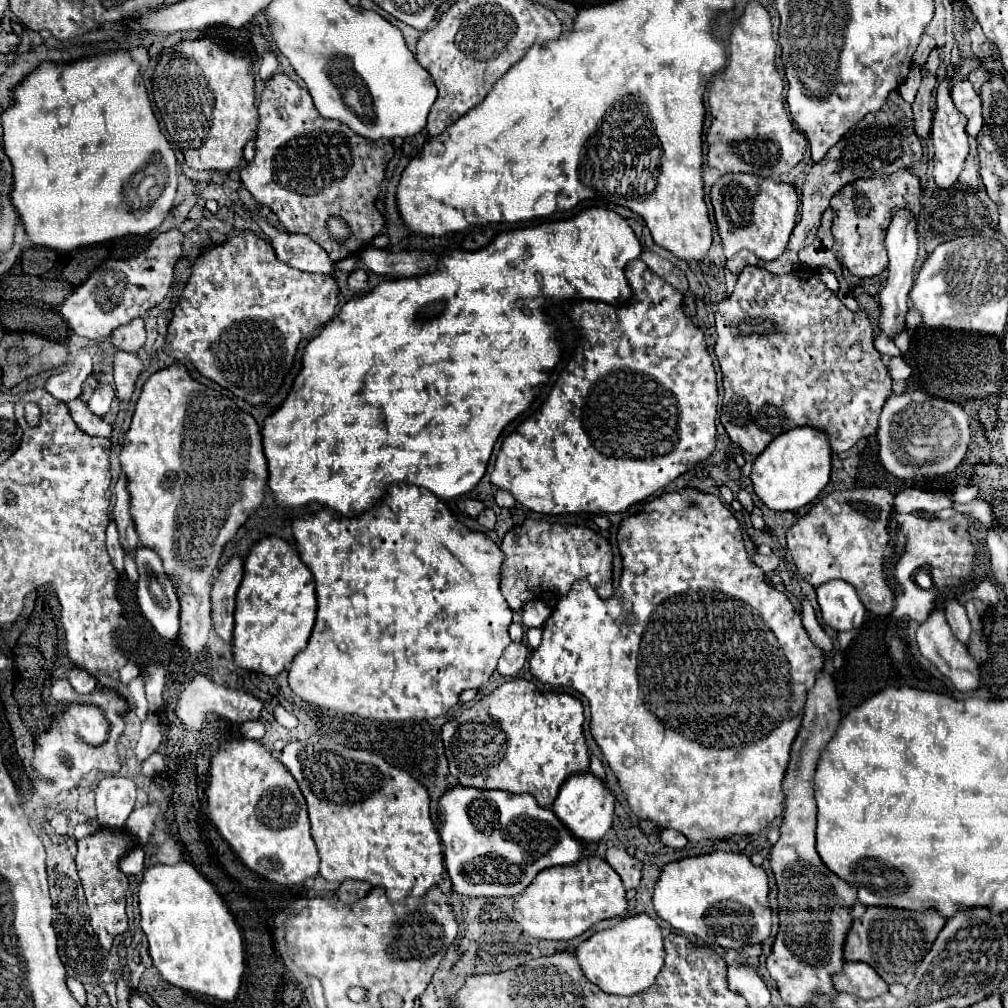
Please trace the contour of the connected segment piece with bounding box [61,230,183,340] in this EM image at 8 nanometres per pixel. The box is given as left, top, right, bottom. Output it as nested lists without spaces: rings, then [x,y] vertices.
[[[169,230],[159,234],[149,242],[147,248],[129,254],[127,258],[109,258],[105,264],[79,286],[61,306],[61,314],[69,326],[89,340],[109,338],[113,330],[127,324],[129,320],[143,316],[153,306],[161,304],[169,292],[173,280],[173,268],[181,256],[183,234],[179,230]]]

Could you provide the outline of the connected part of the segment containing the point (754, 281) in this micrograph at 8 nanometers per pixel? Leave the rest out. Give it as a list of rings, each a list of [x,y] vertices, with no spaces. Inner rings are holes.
[[[745,266],[745,270],[739,274],[735,290],[731,296],[727,296],[725,300],[721,300],[717,304],[717,312],[715,312],[715,326],[717,326],[717,342],[715,342],[715,356],[719,360],[721,372],[723,372],[723,384],[725,384],[725,398],[723,398],[723,408],[721,408],[721,424],[725,426],[731,442],[739,444],[747,454],[761,454],[767,444],[777,438],[779,434],[809,424],[815,428],[821,428],[829,434],[831,440],[831,448],[835,452],[845,452],[849,450],[859,438],[871,436],[877,428],[877,414],[881,412],[881,406],[885,402],[885,396],[891,390],[891,376],[881,360],[881,354],[877,352],[877,348],[873,346],[873,328],[871,322],[867,318],[865,312],[851,312],[849,308],[845,308],[839,300],[833,298],[831,290],[823,284],[819,270],[811,270],[811,268],[803,268],[803,276],[793,270],[789,274],[771,274],[765,268],[759,266]]]

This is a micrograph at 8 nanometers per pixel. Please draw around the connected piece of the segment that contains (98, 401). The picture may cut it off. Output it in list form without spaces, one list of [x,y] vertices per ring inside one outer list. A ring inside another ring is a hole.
[[[99,384],[95,388],[95,392],[91,394],[91,398],[87,400],[87,408],[89,408],[91,414],[103,418],[111,408],[113,398],[115,398],[115,390],[111,386],[107,386],[107,384]]]

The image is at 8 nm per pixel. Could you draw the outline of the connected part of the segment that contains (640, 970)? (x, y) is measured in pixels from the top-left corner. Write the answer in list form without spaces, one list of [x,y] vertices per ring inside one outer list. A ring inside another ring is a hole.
[[[647,914],[629,916],[615,924],[613,928],[593,934],[577,948],[577,960],[581,964],[583,974],[603,992],[623,996],[631,996],[649,988],[663,968],[663,958],[665,950],[661,928]]]

